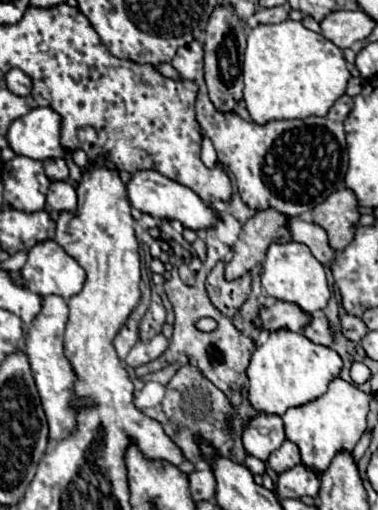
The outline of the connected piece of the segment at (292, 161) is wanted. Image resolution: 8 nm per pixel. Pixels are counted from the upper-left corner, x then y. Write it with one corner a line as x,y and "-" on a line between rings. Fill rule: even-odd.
197,39
179,47
171,65
183,79
197,83
197,123
213,141
217,159
227,165
231,175
235,175
239,195
251,209
273,207
287,217
299,217
323,203
331,193
345,187
349,157
343,121
353,107
353,99
349,95
343,95
325,117
281,119
257,125
241,119
235,111
221,113
215,109
207,97
207,87
203,81
203,45

